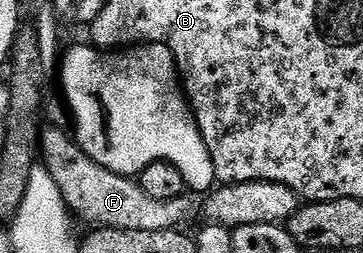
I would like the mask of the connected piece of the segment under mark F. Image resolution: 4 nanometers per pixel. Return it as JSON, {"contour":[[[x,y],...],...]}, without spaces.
{"contour":[[[47,127],[38,135],[38,159],[49,171],[54,184],[61,191],[67,210],[76,219],[78,217],[88,223],[96,223],[92,225],[100,229],[158,233],[179,228],[180,222],[191,213],[192,203],[188,197],[157,201],[140,188],[135,178],[102,169],[102,165],[93,161],[69,132],[67,135],[56,127]]]}

